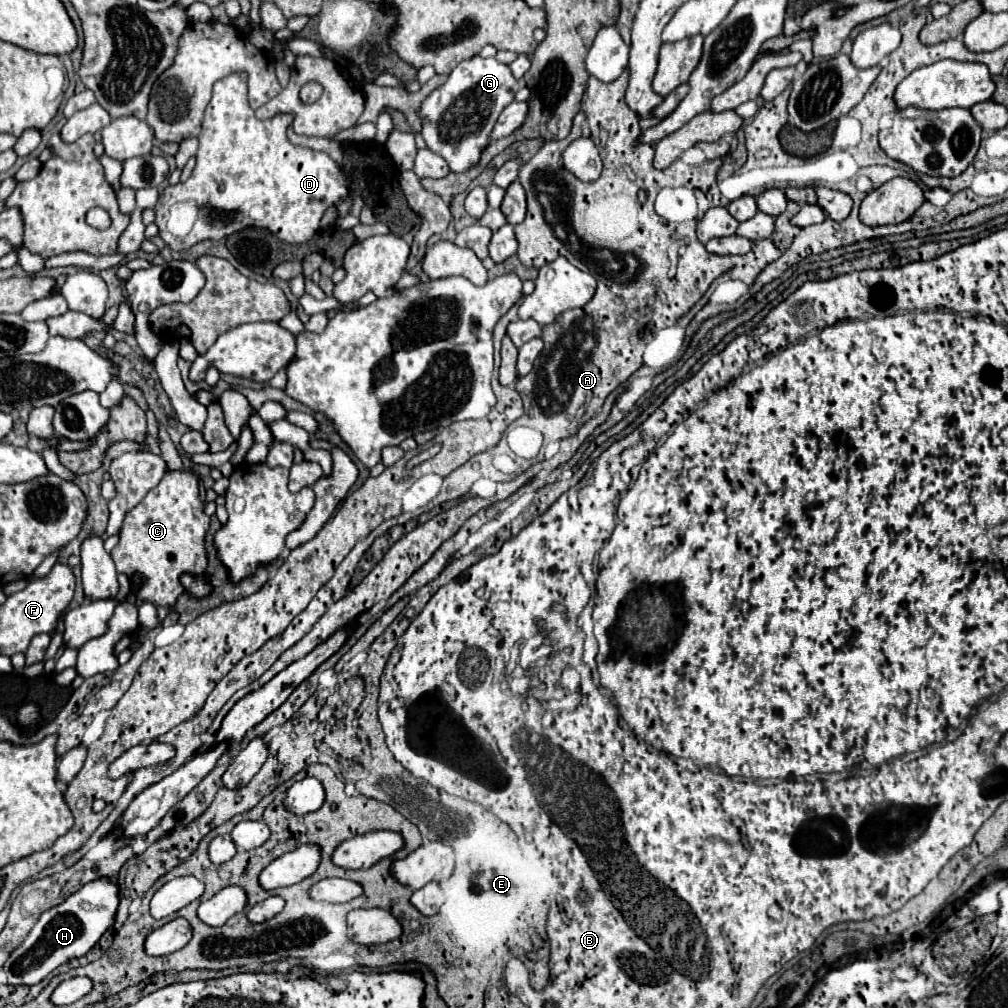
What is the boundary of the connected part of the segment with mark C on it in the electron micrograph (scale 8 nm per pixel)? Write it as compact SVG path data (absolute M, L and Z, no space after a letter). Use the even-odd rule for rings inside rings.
M187 470L167 472L163 480L127 512L119 532L119 544L111 550L111 558L117 566L117 572L141 574L143 586L137 592L137 604L151 602L155 606L173 606L177 596L183 592L179 576L183 572L205 572L207 528L209 516L205 516L203 502L199 500L197 476Z

